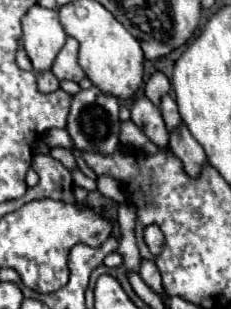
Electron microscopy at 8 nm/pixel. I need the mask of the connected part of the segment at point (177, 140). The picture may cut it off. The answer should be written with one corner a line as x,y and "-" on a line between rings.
181,125
179,129
175,129
171,133
169,149
183,163
183,169
189,177
199,177
201,175
201,169
205,165
205,151
193,139
193,135
189,133
189,129
185,125

